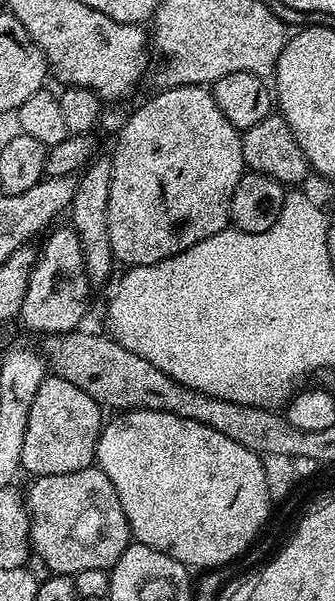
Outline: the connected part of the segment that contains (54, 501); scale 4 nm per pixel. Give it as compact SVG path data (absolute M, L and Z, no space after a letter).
M93 464L78 472L36 476L31 481L26 489L26 505L32 520L31 549L35 557L47 569L49 566L52 574L74 576L86 572L86 568L111 571L133 536L110 476Z

